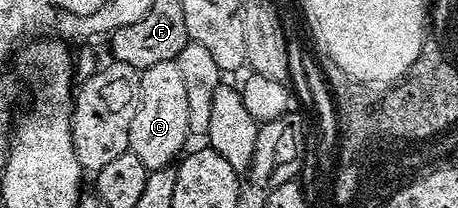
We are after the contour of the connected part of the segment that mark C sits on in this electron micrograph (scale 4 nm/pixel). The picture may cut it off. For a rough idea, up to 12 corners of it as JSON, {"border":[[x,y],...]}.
{"border":[[174,61],[142,70],[129,152],[165,169],[189,141]]}

